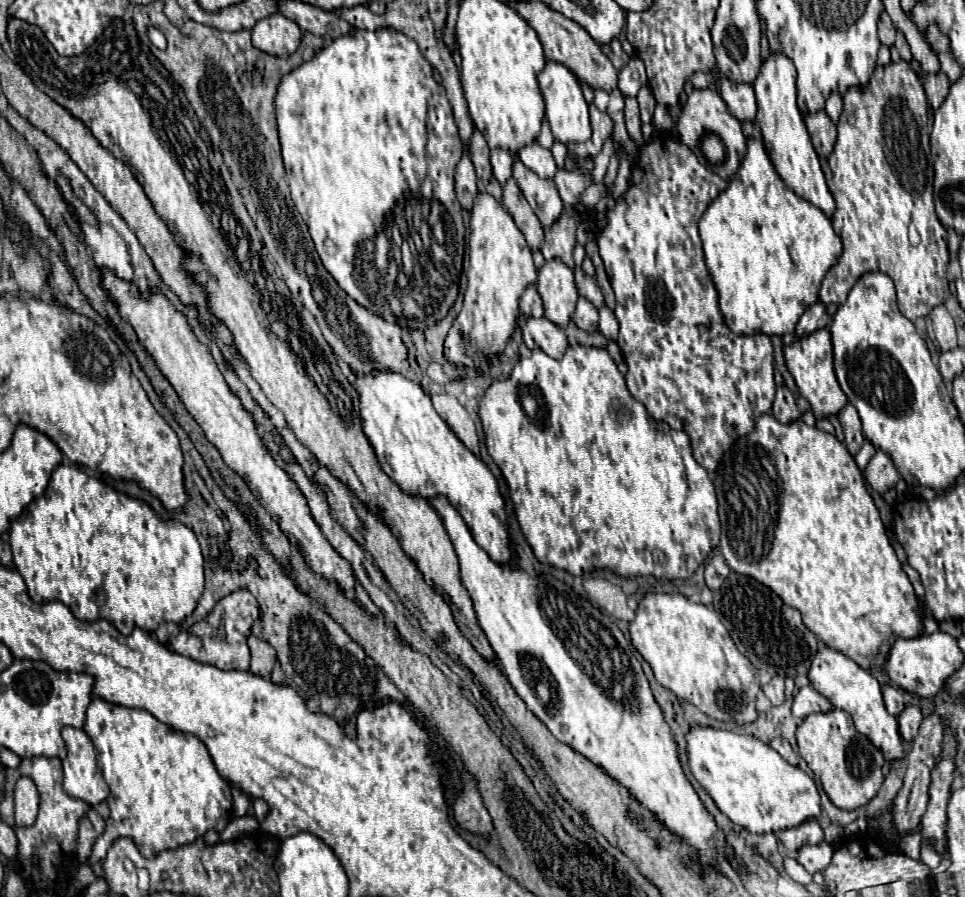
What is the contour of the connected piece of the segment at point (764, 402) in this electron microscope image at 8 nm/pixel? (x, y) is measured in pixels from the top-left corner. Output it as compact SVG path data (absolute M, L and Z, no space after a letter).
M658 136L644 146L646 166L640 162L634 164L626 196L606 212L608 224L596 236L606 274L612 280L616 294L614 314L620 324L618 344L628 364L626 386L634 400L644 404L654 420L662 420L670 428L688 434L694 460L712 474L722 454L740 436L746 436L754 428L758 416L772 408L776 392L772 376L772 342L762 332L754 336L738 336L730 332L724 324L718 292L704 262L698 220L728 182L702 166L684 144L674 142L670 136Z

